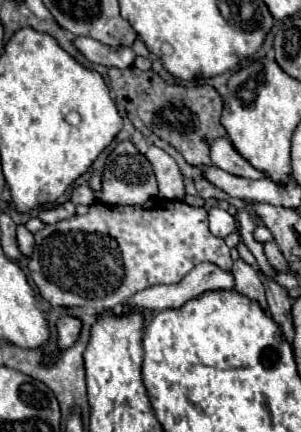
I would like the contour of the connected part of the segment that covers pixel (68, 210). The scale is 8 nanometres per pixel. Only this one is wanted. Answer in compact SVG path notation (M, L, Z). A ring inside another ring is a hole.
M65 201L63 205L57 205L53 209L39 211L39 219L43 223L57 223L57 221L67 219L67 217L73 217L73 215L75 215L75 205L71 201Z

